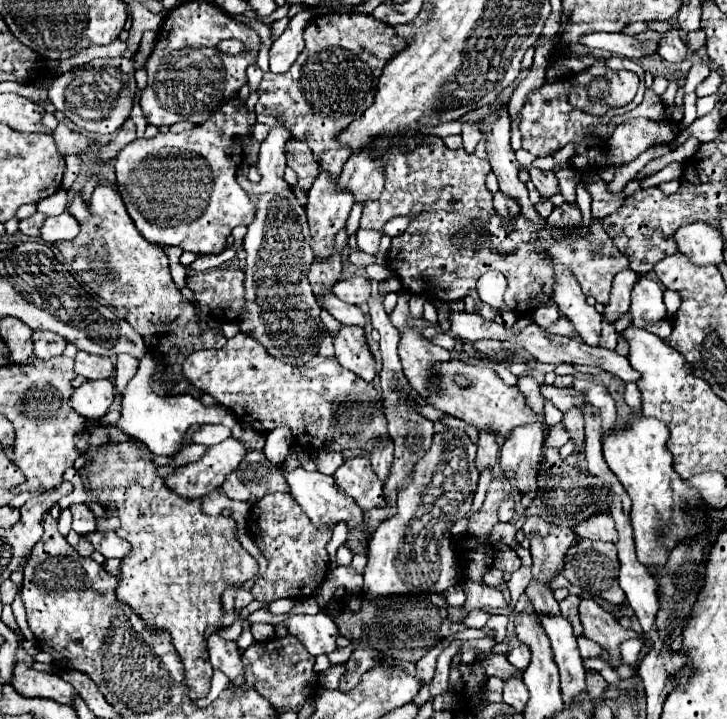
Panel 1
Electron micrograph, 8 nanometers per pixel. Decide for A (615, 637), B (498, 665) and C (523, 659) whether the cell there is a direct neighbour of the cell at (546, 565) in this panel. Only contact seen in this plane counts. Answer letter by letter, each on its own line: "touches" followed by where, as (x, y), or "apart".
A: apart
B: apart
C: apart

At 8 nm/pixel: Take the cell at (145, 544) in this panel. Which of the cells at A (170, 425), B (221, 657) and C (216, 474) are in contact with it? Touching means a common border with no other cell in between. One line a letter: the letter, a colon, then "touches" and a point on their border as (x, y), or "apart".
A: touches (135, 438)
B: touches (208, 650)
C: touches (177, 492)

